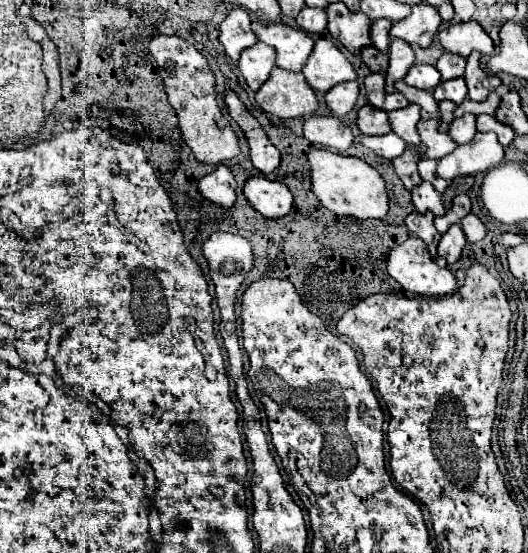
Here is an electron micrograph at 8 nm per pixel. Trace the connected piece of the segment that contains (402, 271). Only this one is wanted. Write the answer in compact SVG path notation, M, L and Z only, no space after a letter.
M408 238L406 242L402 242L400 246L396 246L390 256L388 256L388 274L408 292L418 294L418 296L448 296L454 292L456 288L456 276L448 270L448 268L440 268L430 252L428 246L424 246L424 242L420 242L420 238Z

